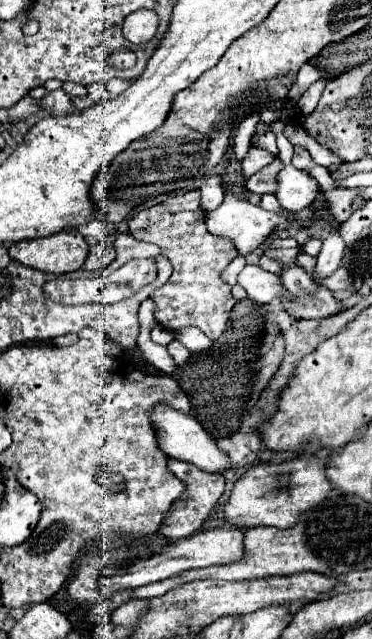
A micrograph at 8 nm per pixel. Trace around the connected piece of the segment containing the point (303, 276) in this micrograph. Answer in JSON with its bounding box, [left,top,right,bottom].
[266,247,342,319]

